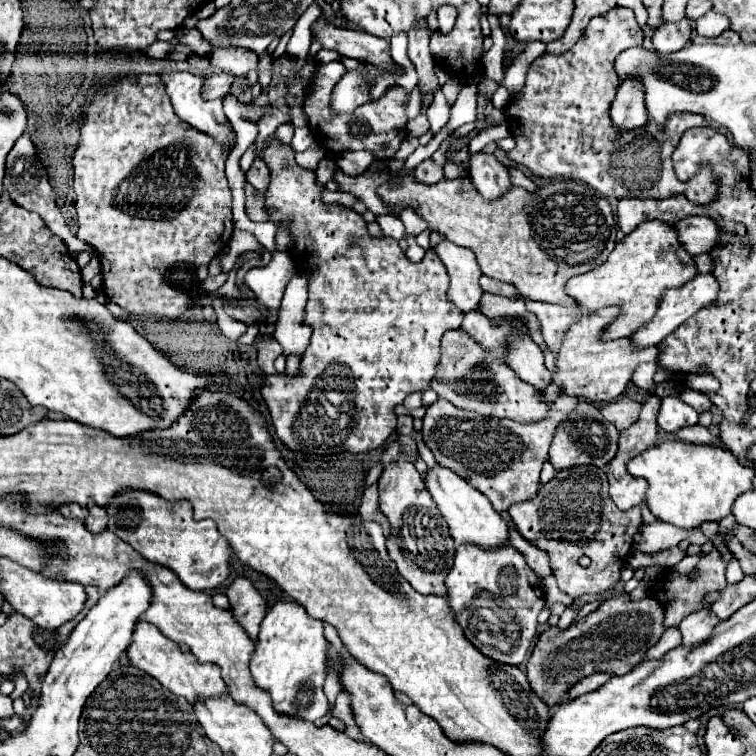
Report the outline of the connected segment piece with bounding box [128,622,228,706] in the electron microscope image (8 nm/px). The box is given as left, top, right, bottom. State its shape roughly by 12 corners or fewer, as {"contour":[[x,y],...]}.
{"contour":[[138,622],[132,666],[192,706],[228,694],[216,664]]}

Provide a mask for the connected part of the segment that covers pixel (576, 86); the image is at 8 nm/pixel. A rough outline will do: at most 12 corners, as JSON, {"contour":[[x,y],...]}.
{"contour":[[628,8],[528,68],[508,158],[604,198],[684,192],[672,152],[698,114],[614,132]]}

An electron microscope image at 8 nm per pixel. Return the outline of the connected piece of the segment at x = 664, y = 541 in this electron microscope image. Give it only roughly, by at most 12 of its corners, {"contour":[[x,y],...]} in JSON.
{"contour":[[656,520],[640,526],[634,548],[652,554],[694,538],[706,542],[700,528],[680,530]]}

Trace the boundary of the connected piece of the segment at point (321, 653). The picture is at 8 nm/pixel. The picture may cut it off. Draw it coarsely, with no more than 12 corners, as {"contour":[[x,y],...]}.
{"contour":[[276,602],[250,660],[274,708],[328,710],[324,622]]}

